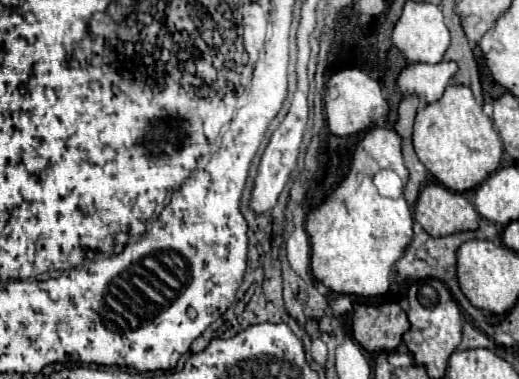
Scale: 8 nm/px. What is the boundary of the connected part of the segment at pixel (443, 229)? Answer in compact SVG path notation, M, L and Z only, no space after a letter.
M427 184L417 200L415 220L431 236L449 236L479 228L475 206L461 194L441 184Z

